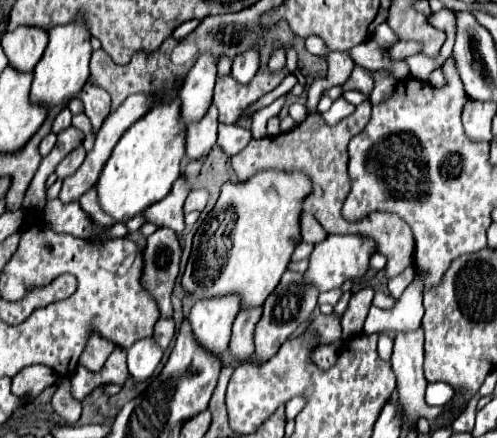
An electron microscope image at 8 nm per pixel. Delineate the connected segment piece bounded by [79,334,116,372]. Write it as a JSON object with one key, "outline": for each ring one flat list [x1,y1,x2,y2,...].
{"outline":[[94,334,88,340,88,346,85,346,80,358,79,365,88,366,90,370,100,370,104,366,104,362,114,350,116,344,110,340]]}

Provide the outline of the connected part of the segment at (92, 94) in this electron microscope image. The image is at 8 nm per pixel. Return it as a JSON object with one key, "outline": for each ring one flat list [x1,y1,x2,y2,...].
{"outline":[[88,80,80,92,80,98,84,102,84,112,92,120,92,126,96,132,106,120,106,116,110,114,110,94]]}

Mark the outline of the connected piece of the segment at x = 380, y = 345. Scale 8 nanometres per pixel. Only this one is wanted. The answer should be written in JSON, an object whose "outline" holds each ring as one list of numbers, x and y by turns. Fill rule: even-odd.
{"outline":[[380,334,377,343,377,351,383,360,390,360,392,355,394,340,388,334]]}

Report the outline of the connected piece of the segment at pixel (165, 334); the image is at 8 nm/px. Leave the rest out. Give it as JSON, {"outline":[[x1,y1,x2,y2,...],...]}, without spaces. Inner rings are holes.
{"outline":[[160,318,156,322,156,326,154,326,154,334,152,334,154,342,162,350,166,350,168,344,170,344,170,340,172,340,172,336,174,336,174,320,172,318]]}

